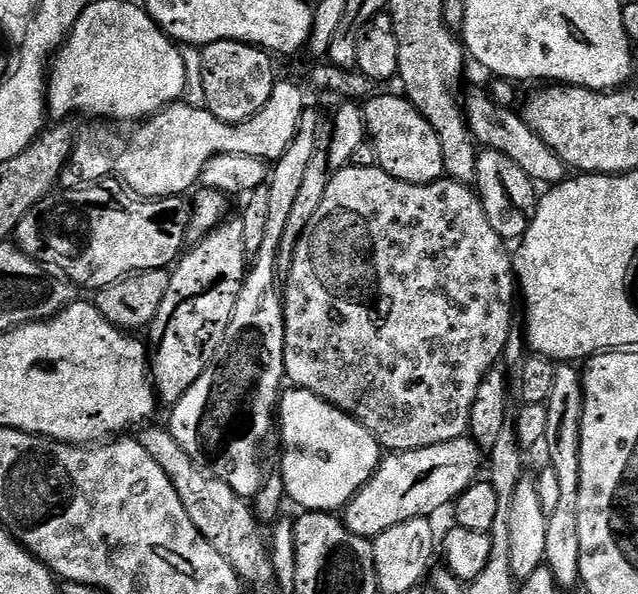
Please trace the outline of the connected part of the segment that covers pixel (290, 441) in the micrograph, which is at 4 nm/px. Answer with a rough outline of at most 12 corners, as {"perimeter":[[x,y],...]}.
{"perimeter":[[315,393],[279,400],[285,493],[340,512],[383,448]]}

